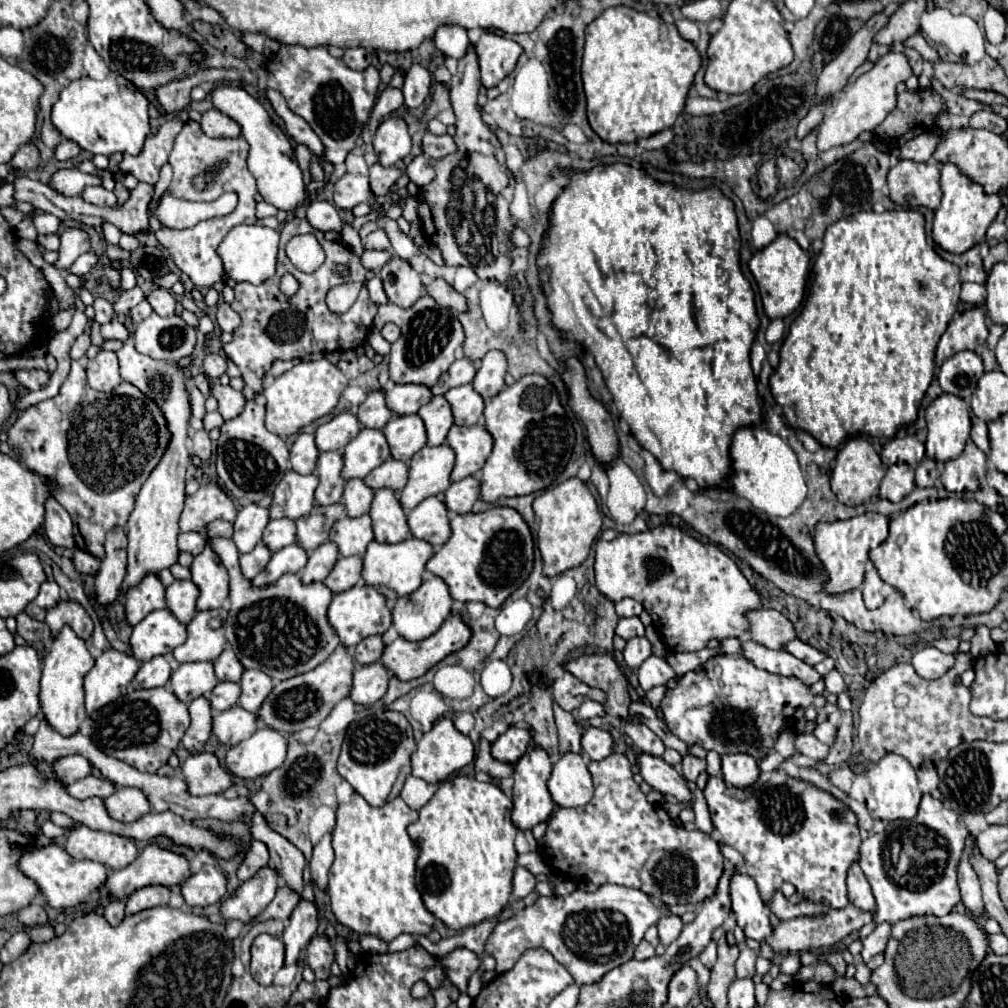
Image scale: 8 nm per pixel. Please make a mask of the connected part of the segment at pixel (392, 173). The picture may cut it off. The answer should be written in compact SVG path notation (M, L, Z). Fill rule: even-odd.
M376 162L370 168L370 188L374 194L388 194L390 186L402 176L402 170L398 166L382 166Z

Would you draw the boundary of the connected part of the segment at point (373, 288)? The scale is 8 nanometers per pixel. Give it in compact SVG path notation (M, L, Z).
M378 274L366 286L368 286L368 292L370 292L370 296L372 296L372 300L376 304L386 304L388 302L388 296L386 296L386 292L382 288L382 280L380 280Z

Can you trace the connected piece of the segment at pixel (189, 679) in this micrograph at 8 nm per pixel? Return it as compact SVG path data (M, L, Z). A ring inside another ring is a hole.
M190 662L180 664L180 668L170 678L170 690L184 702L192 702L198 696L210 694L218 684L212 662Z

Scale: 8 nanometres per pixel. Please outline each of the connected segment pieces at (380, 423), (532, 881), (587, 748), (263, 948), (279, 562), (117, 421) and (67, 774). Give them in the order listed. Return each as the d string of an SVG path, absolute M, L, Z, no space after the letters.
M374 390L368 394L364 404L358 408L358 420L366 428L384 428L392 418L392 410L386 406L386 398L382 390Z
M518 866L518 868L514 870L512 894L514 894L516 898L526 898L526 896L534 890L534 886L536 886L536 876L534 876L530 870Z
M586 728L582 734L582 750L590 756L590 760L604 760L612 754L612 736L600 728Z
M260 934L252 944L252 976L258 984L270 986L274 974L284 966L284 942L270 934Z
M290 544L272 554L268 566L252 580L256 586L268 586L276 582L284 572L302 572L308 562L308 552L300 548L300 544Z
M72 360L72 370L64 380L58 396L24 410L8 430L8 446L20 452L18 460L24 466L54 482L54 498L72 516L76 546L88 550L96 558L102 558L104 534L108 528L126 524L142 482L156 468L156 460L160 460L168 450L172 434L160 406L130 382L122 382L116 390L104 394L92 390L88 384L80 386L80 374L84 374L80 370L80 362Z
M72 754L72 756L64 756L64 758L56 760L54 772L56 772L58 780L62 780L64 784L74 784L92 774L92 764L84 756Z

